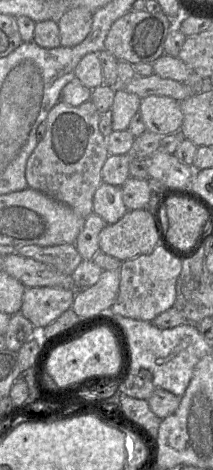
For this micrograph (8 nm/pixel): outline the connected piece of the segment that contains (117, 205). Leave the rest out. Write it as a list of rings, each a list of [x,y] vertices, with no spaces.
[[[102,182],[93,197],[93,213],[100,216],[107,224],[113,224],[127,211],[121,187]]]

